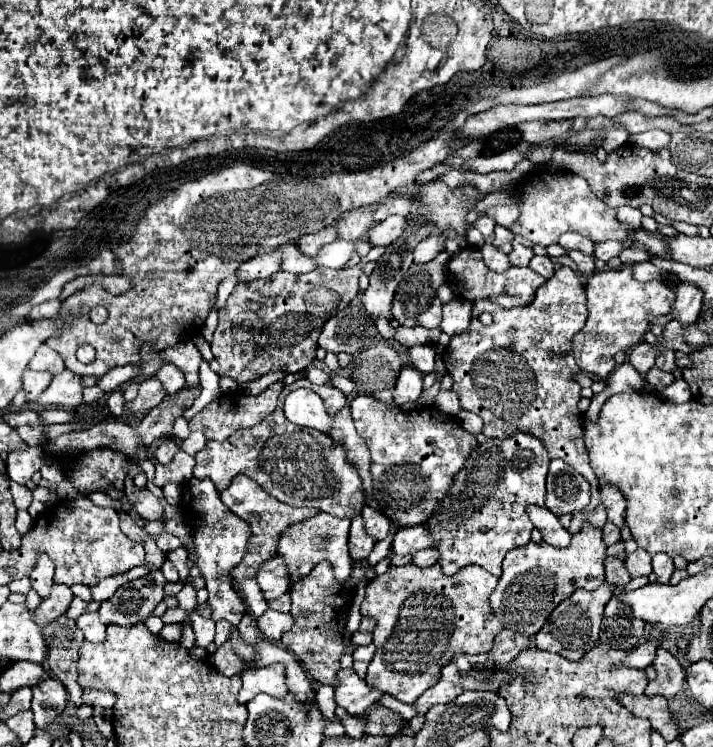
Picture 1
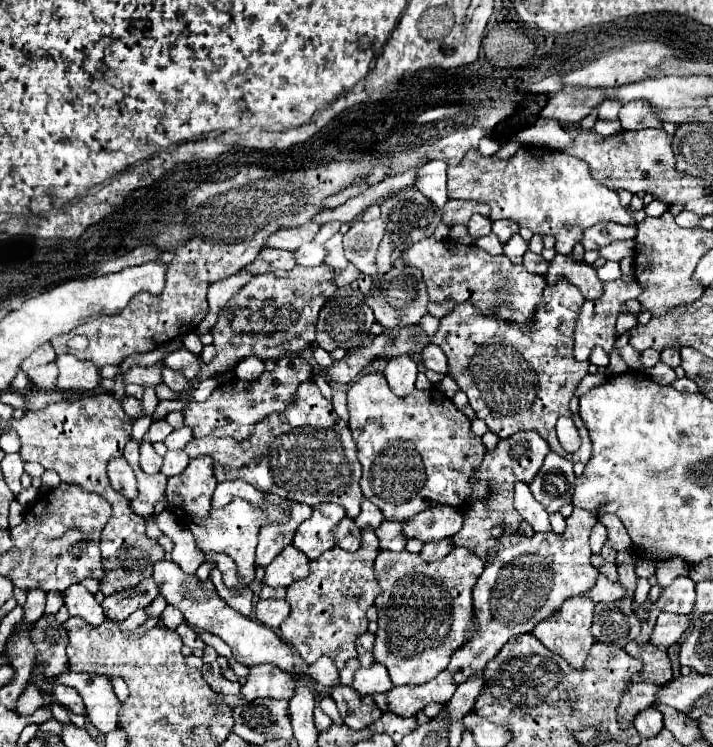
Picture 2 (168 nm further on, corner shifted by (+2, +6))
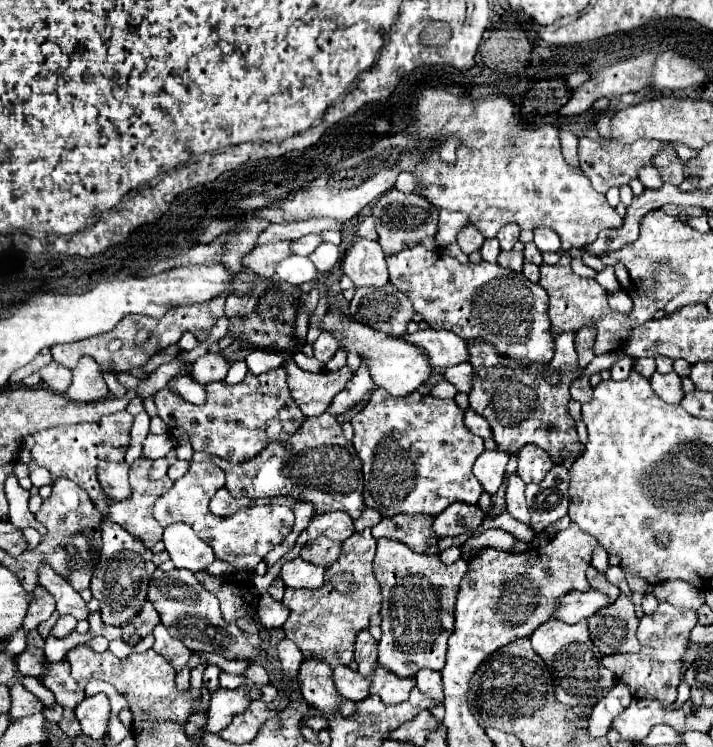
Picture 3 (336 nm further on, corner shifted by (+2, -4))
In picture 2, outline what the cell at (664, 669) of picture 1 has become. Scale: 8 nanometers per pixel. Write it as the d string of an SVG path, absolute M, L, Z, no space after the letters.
M635 684L635 686L631 686L631 688L623 694L621 704L619 704L619 708L617 708L619 724L621 724L621 726L627 726L625 722L631 722L637 712L649 708L649 706L657 700L657 692L659 692L661 688L663 688L663 686L655 686L655 684Z

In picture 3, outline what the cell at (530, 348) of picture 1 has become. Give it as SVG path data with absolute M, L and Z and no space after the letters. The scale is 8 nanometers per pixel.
M555 334L555 356L551 360L551 368L559 368L563 378L561 384L551 386L541 376L541 364L521 366L515 360L507 360L497 354L491 344L485 342L469 342L469 354L473 364L473 390L469 392L471 408L487 418L493 428L493 438L497 446L509 454L519 452L525 444L535 444L549 452L553 462L563 462L569 454L583 454L583 444L577 442L575 420L569 414L569 386L575 378L579 378L577 370L577 352L573 346L575 334Z

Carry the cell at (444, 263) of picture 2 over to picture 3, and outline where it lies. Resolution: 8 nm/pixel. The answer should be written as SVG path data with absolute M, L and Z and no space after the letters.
M423 246L403 248L401 252L387 256L387 266L389 282L399 288L399 292L405 292L409 296L415 312L419 312L433 330L451 330L465 340L489 342L501 356L519 360L521 364L551 362L555 344L551 340L551 322L547 316L547 292L539 284L529 282L521 272L511 272L491 262L463 266L455 258L447 256L441 248L425 250Z

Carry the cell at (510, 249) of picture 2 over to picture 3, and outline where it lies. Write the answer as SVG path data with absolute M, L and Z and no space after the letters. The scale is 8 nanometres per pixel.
M517 242L513 246L513 250L509 250L509 252L501 252L497 264L503 268L509 268L513 272L521 272L521 268L523 268L523 242Z

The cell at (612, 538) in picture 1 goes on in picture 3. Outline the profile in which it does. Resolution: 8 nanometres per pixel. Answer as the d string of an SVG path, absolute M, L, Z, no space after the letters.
M597 546L593 552L593 568L597 568L599 572L605 572L609 568L609 554L605 552L603 546Z

